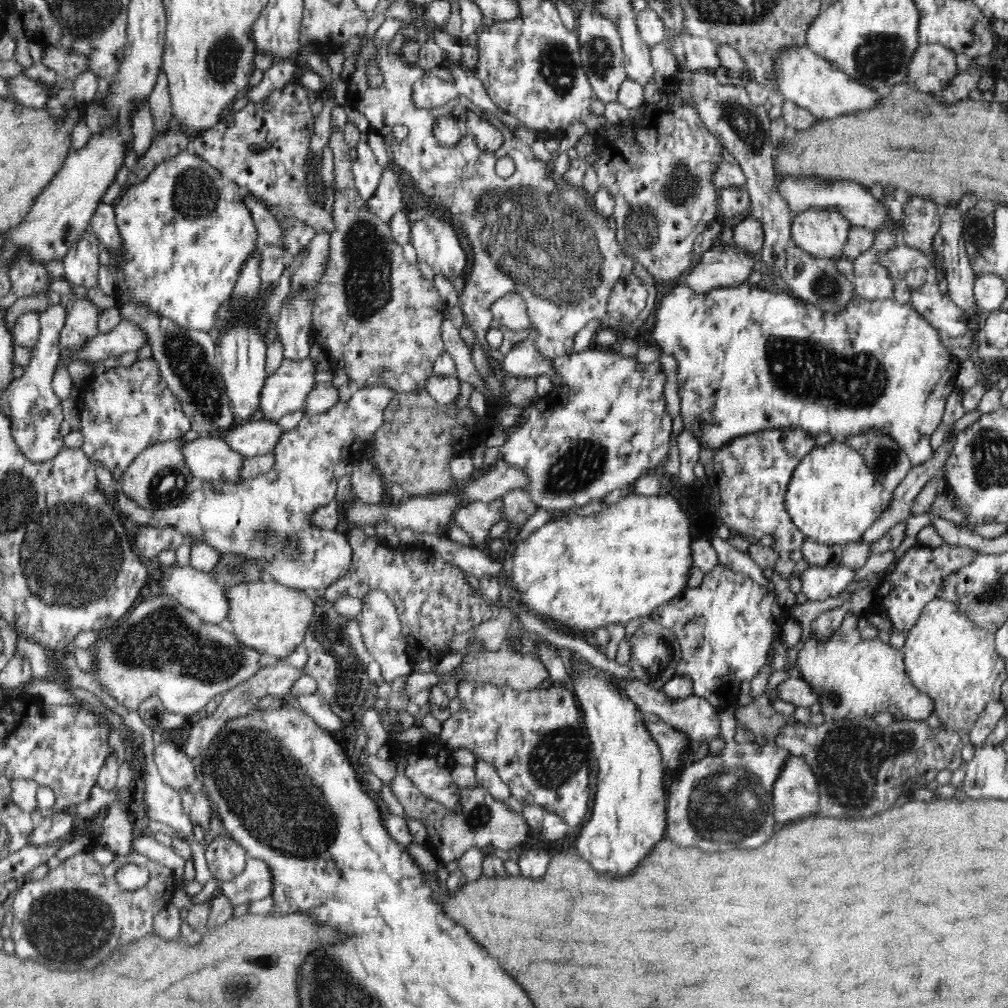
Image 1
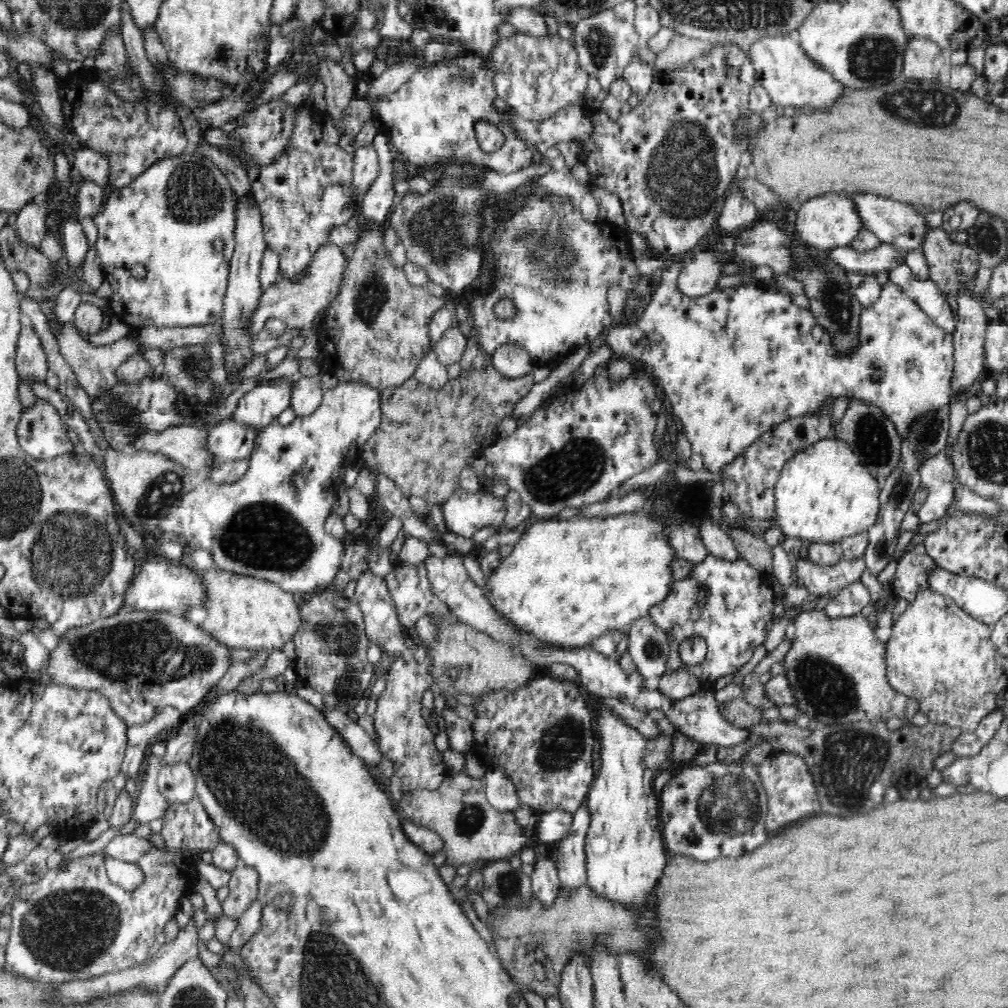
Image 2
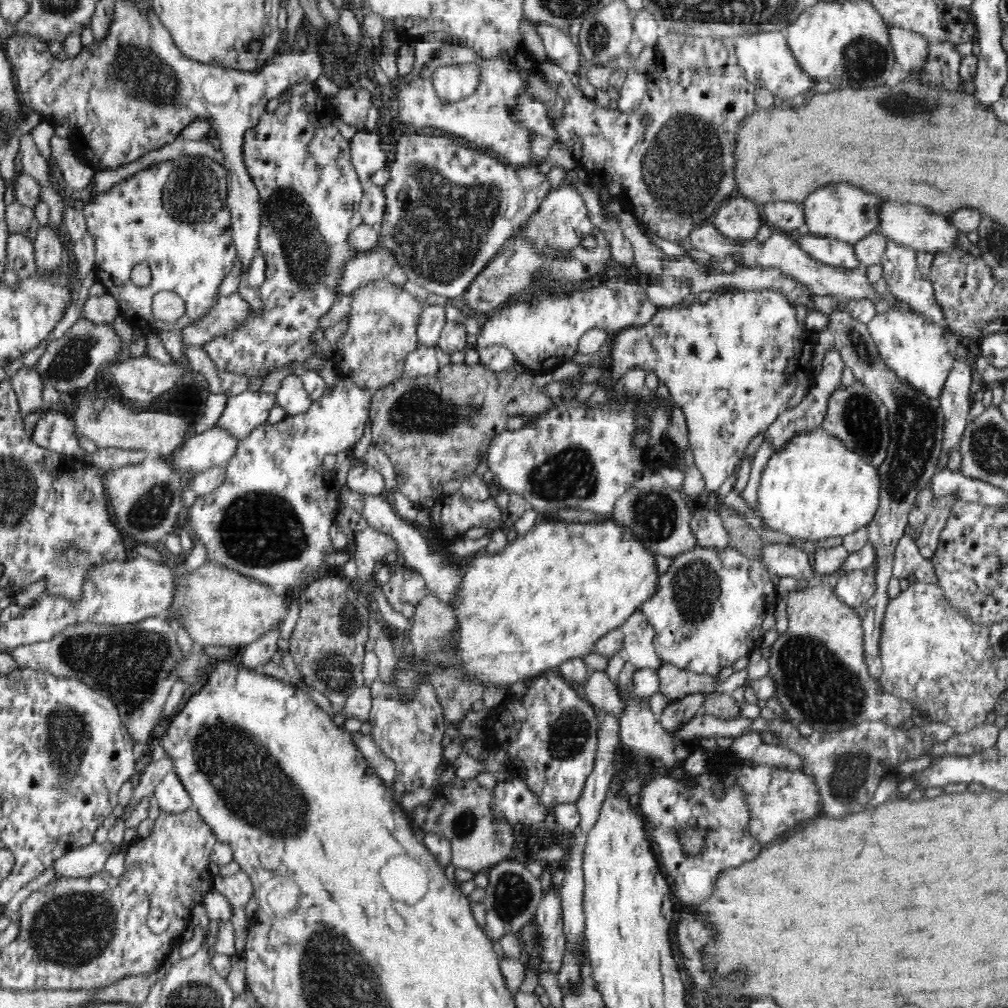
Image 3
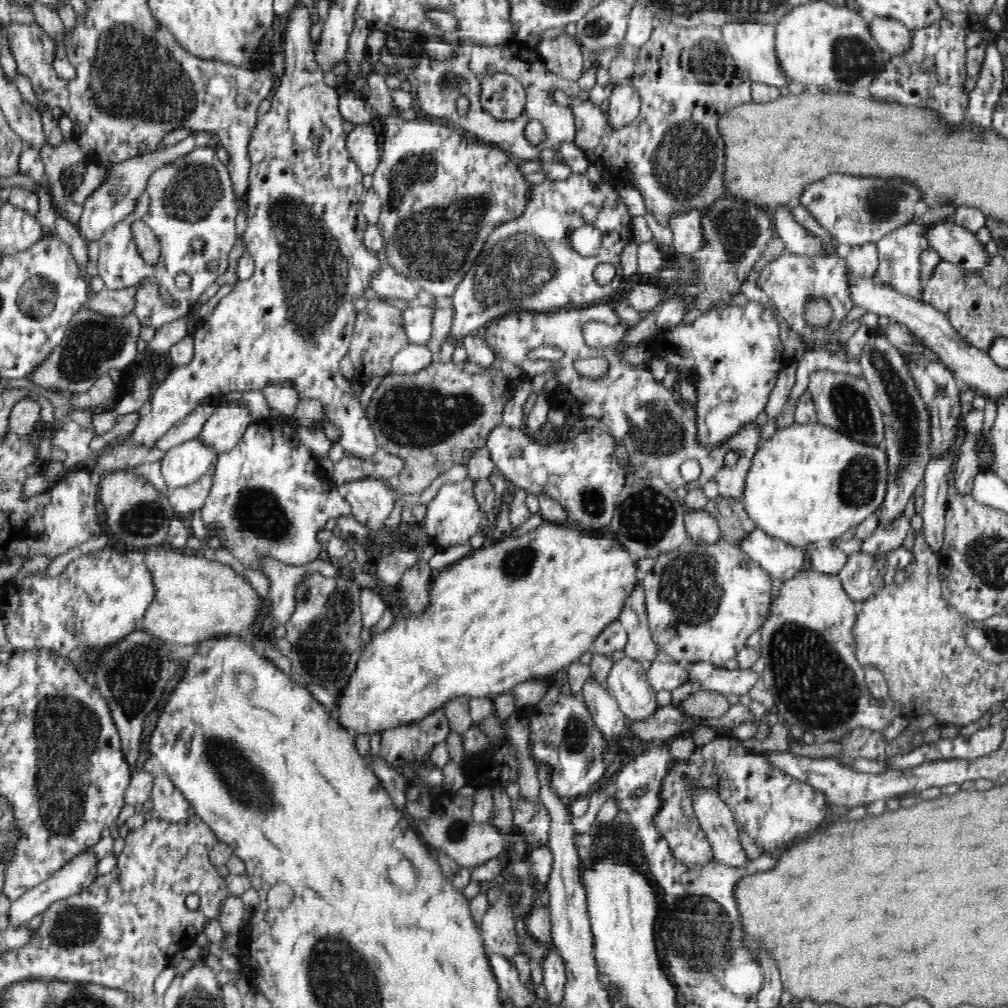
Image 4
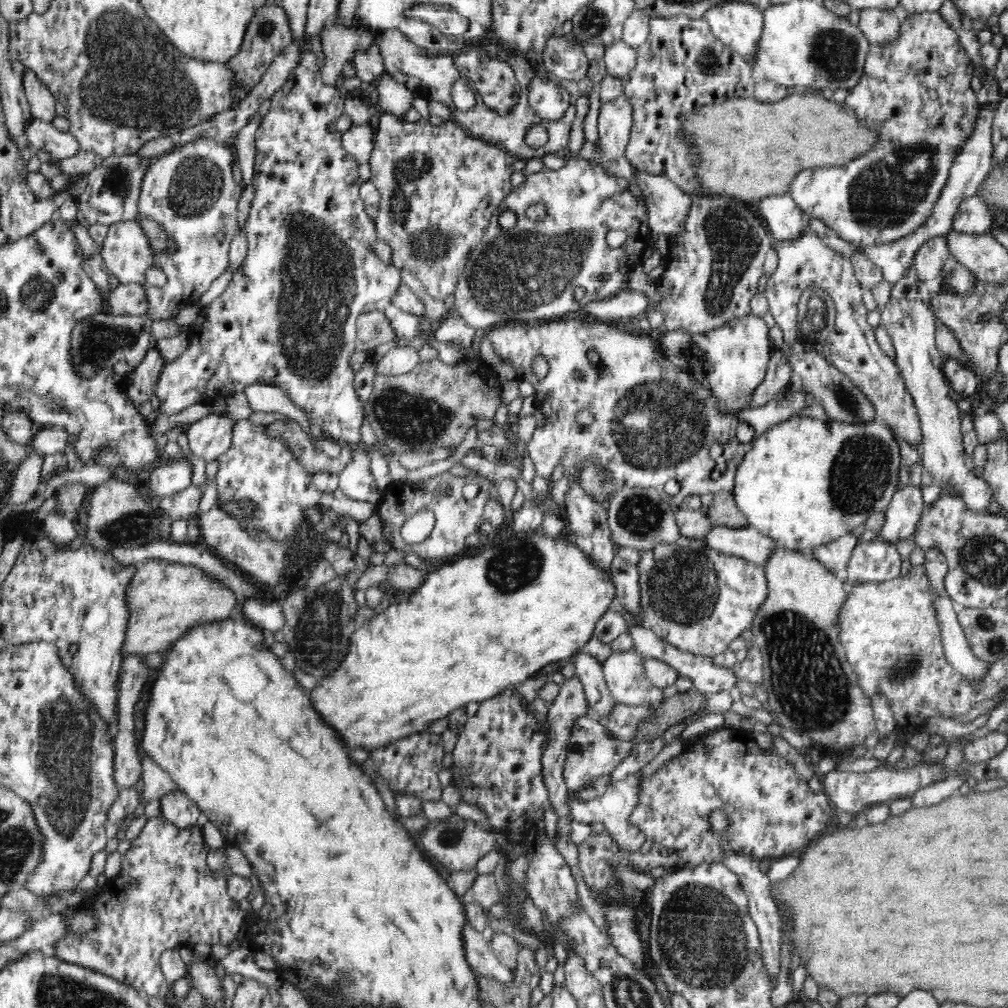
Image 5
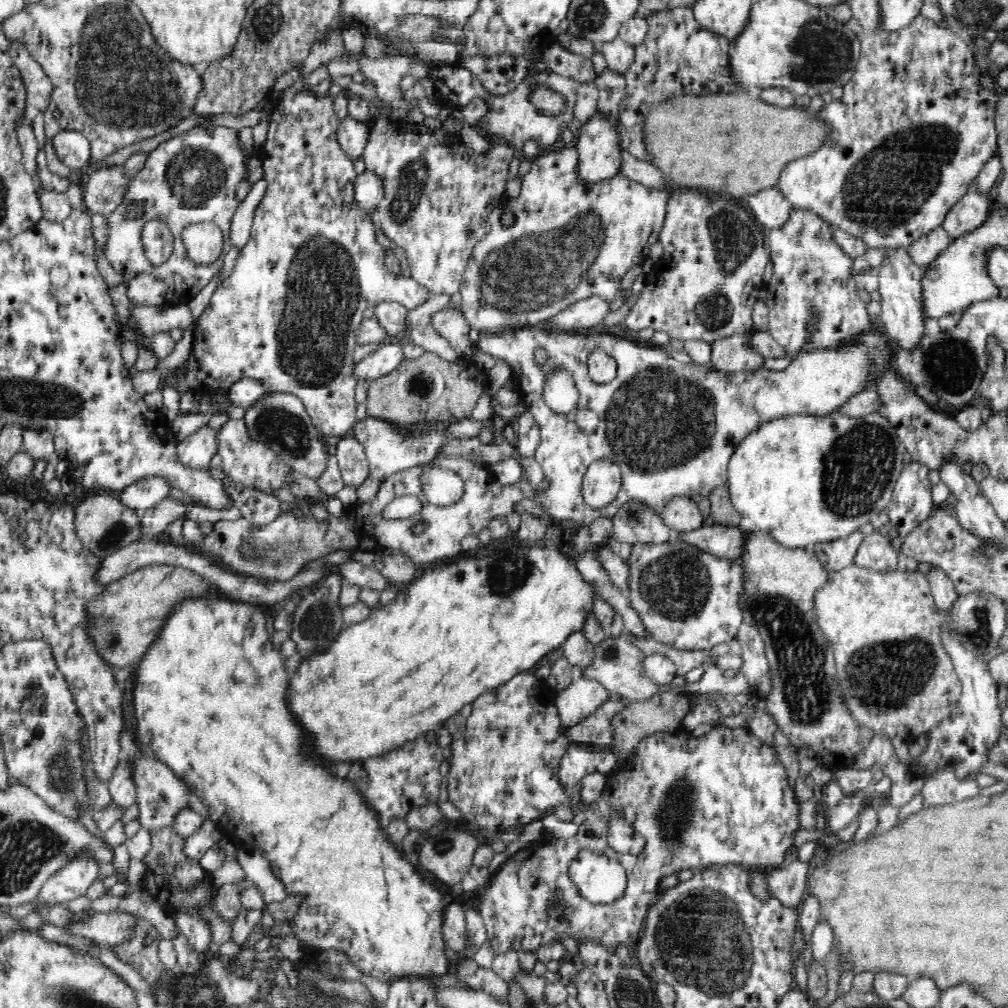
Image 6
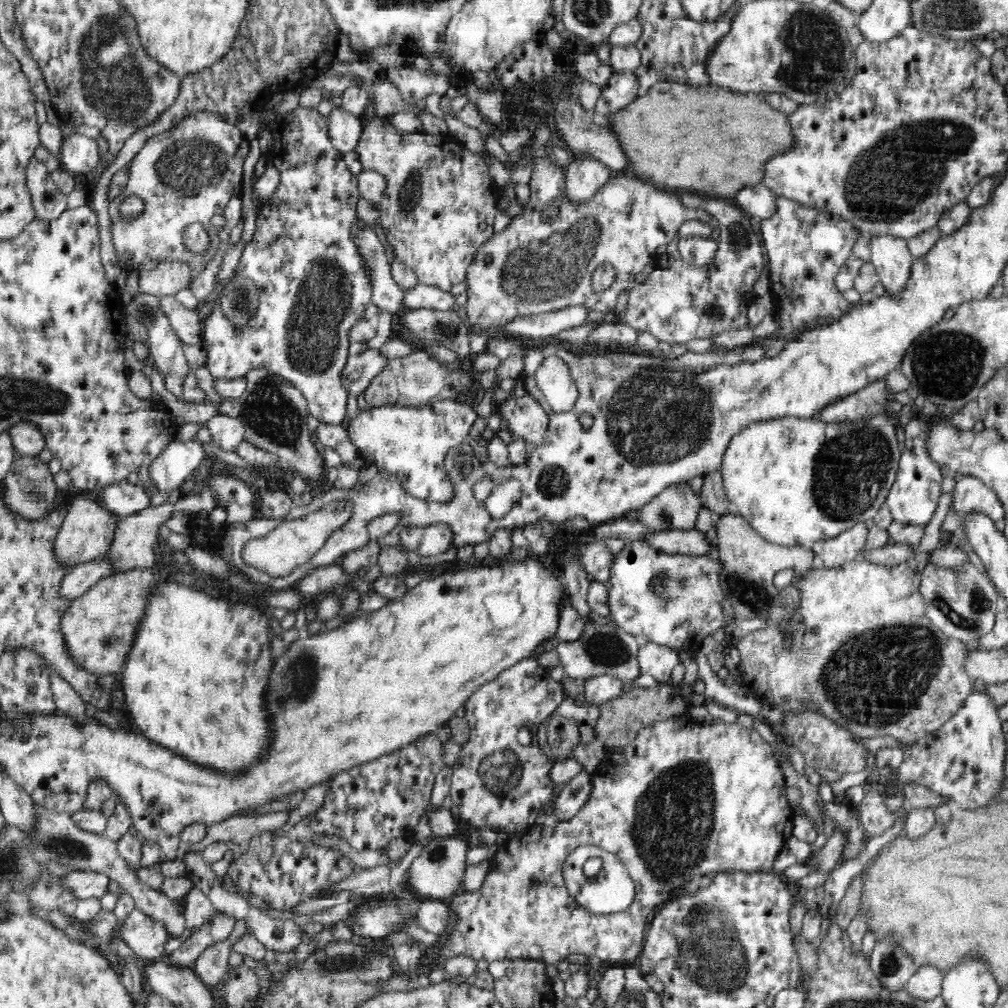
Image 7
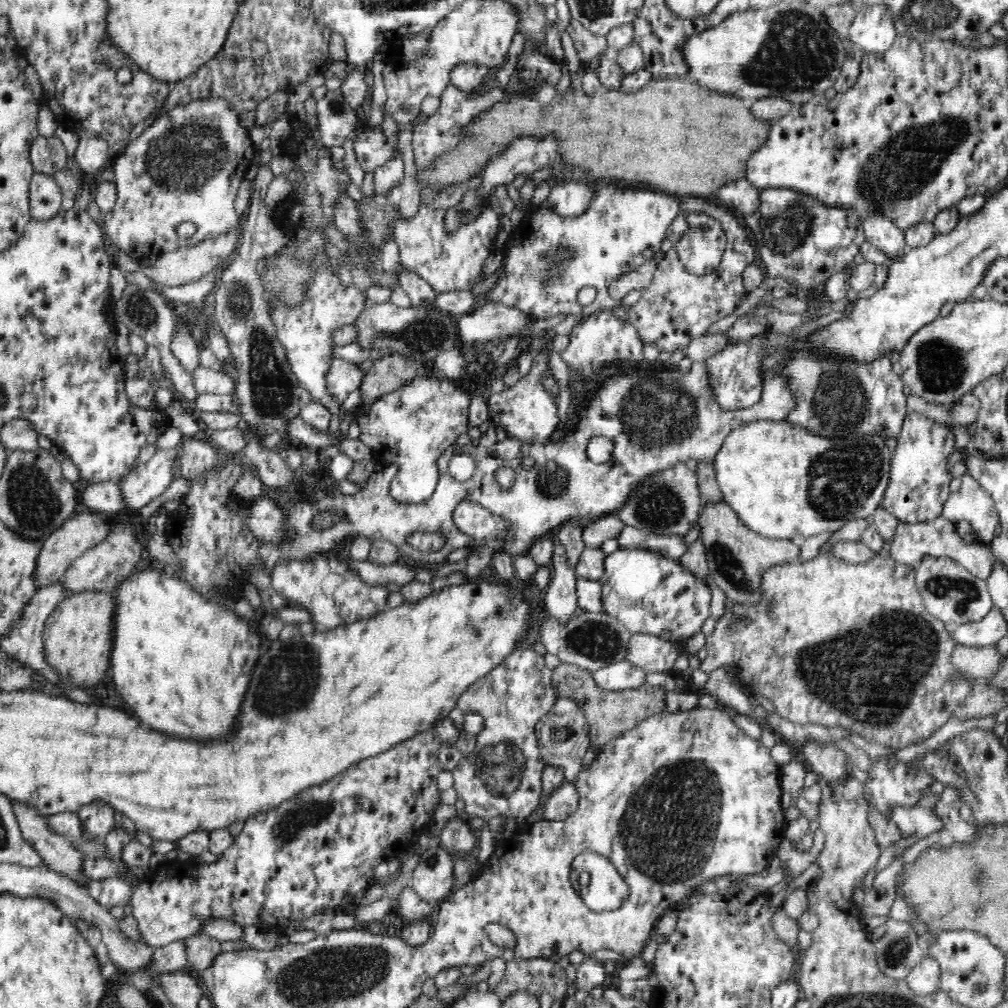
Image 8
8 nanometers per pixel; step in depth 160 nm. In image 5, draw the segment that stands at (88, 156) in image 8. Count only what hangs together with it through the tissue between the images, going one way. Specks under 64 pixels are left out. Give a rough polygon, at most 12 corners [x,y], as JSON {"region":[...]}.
{"region":[[33,118],[26,138],[34,151],[74,158],[80,141],[69,131]]}

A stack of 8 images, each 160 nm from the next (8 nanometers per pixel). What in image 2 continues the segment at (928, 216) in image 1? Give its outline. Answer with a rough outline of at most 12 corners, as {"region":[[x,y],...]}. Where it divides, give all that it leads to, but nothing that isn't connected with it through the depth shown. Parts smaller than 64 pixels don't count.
{"region":[[932,228],[922,250],[944,298],[982,304],[973,248]]}

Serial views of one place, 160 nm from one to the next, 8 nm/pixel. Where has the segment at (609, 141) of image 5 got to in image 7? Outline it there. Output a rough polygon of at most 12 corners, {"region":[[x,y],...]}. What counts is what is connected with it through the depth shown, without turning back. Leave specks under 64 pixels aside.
{"region":[[589,154],[564,169],[564,201],[587,204],[610,178]]}

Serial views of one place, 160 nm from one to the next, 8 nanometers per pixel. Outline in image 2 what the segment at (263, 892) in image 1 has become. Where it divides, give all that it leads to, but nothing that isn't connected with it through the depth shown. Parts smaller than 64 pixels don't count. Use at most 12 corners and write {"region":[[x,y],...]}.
{"region":[[242,859],[229,872],[224,914],[240,920],[257,900],[258,875]]}

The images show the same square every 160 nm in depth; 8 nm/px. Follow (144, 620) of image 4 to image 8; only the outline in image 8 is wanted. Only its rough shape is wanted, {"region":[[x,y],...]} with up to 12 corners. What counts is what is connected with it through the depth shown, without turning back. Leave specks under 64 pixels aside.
{"region":[[112,592],[62,599],[42,629],[60,684],[105,678]]}

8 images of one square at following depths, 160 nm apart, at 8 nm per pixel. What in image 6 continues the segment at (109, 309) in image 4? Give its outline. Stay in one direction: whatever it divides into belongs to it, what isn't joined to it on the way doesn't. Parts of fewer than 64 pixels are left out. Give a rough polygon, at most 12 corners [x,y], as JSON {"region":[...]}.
{"region":[[137,274],[126,289],[130,304],[162,306],[168,283]]}

